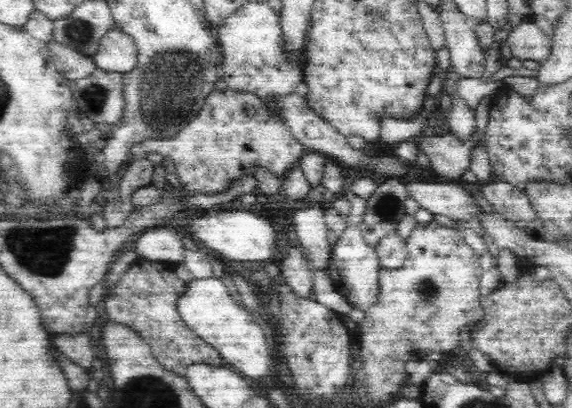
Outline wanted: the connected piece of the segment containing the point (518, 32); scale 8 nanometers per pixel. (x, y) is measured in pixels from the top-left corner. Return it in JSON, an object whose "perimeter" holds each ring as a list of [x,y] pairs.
{"perimeter":[[[522,21],[508,34],[507,42],[511,46],[514,56],[521,61],[543,61],[551,52],[551,40],[536,24]]]}

